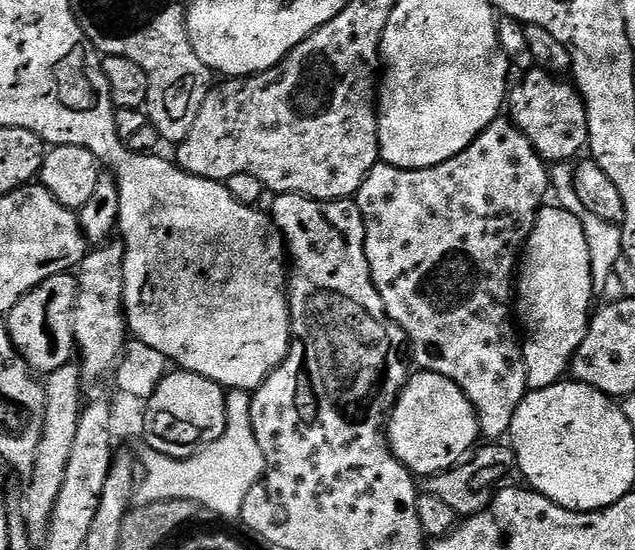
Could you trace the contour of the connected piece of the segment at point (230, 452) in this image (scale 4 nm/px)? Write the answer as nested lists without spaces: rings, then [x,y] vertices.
[[[229,390],[226,395],[224,435],[190,457],[175,459],[155,449],[143,448],[133,500],[138,505],[151,505],[157,501],[184,499],[196,502],[203,510],[210,512],[211,509],[222,517],[241,518],[248,491],[255,489],[266,471],[266,460],[260,451],[260,443],[256,443],[256,431],[252,427],[250,398],[247,390]]]

